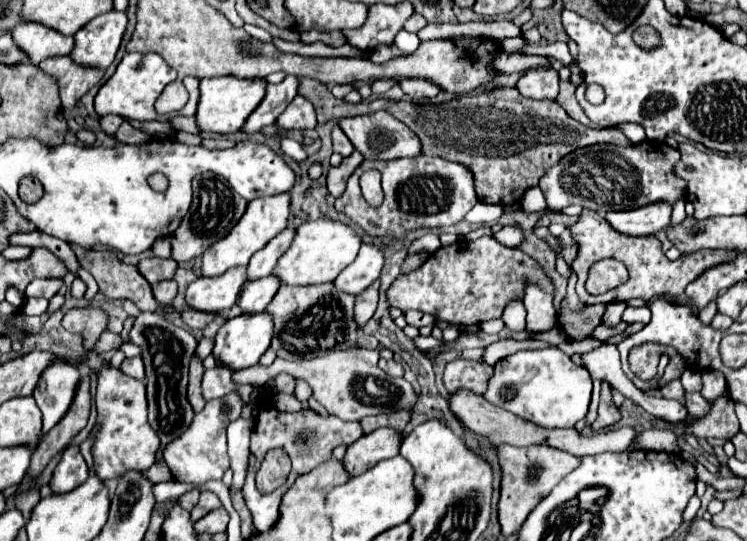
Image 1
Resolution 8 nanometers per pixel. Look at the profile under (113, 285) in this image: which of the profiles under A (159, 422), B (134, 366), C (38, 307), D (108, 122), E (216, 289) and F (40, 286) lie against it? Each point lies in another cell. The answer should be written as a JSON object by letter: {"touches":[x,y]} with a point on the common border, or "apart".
{"A":{"touches":[150,311]},"B":"apart","C":"apart","D":"apart","E":"apart","F":"apart"}

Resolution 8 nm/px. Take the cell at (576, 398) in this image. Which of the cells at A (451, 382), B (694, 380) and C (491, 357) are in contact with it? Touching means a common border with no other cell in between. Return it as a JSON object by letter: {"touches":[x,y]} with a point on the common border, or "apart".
{"A":{"touches":[488,380]},"B":"apart","C":{"touches":[520,350]}}

